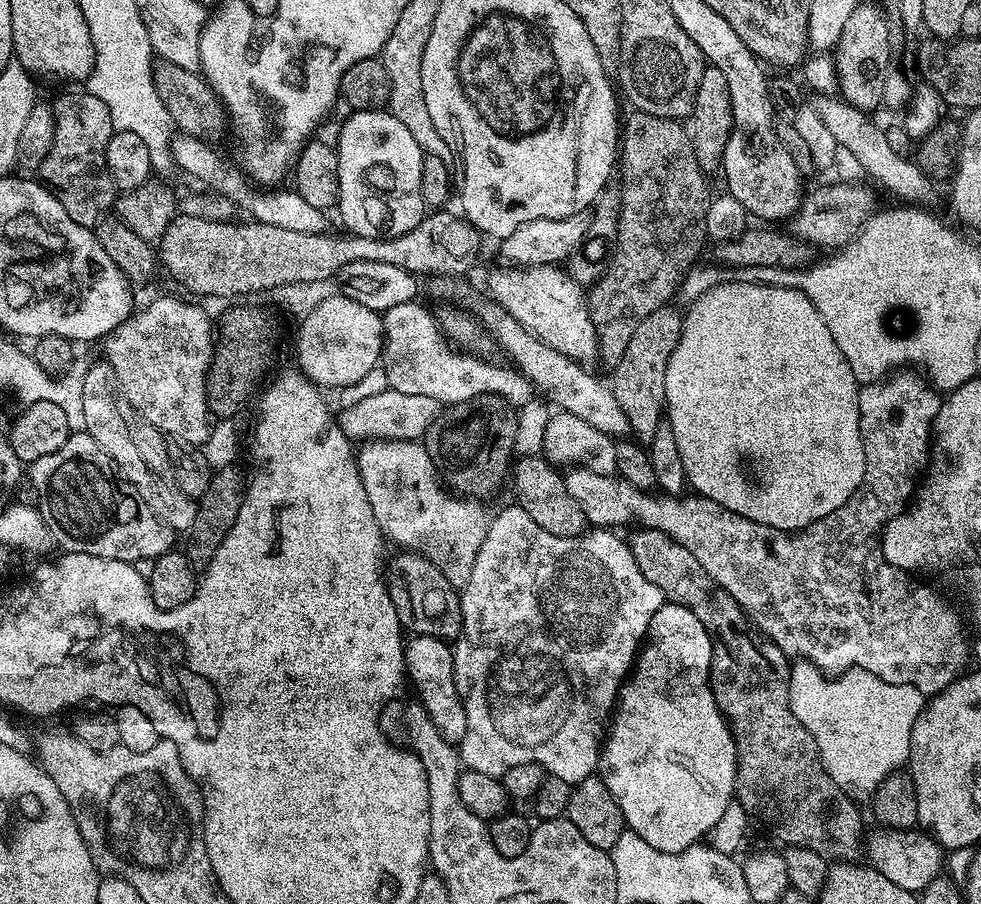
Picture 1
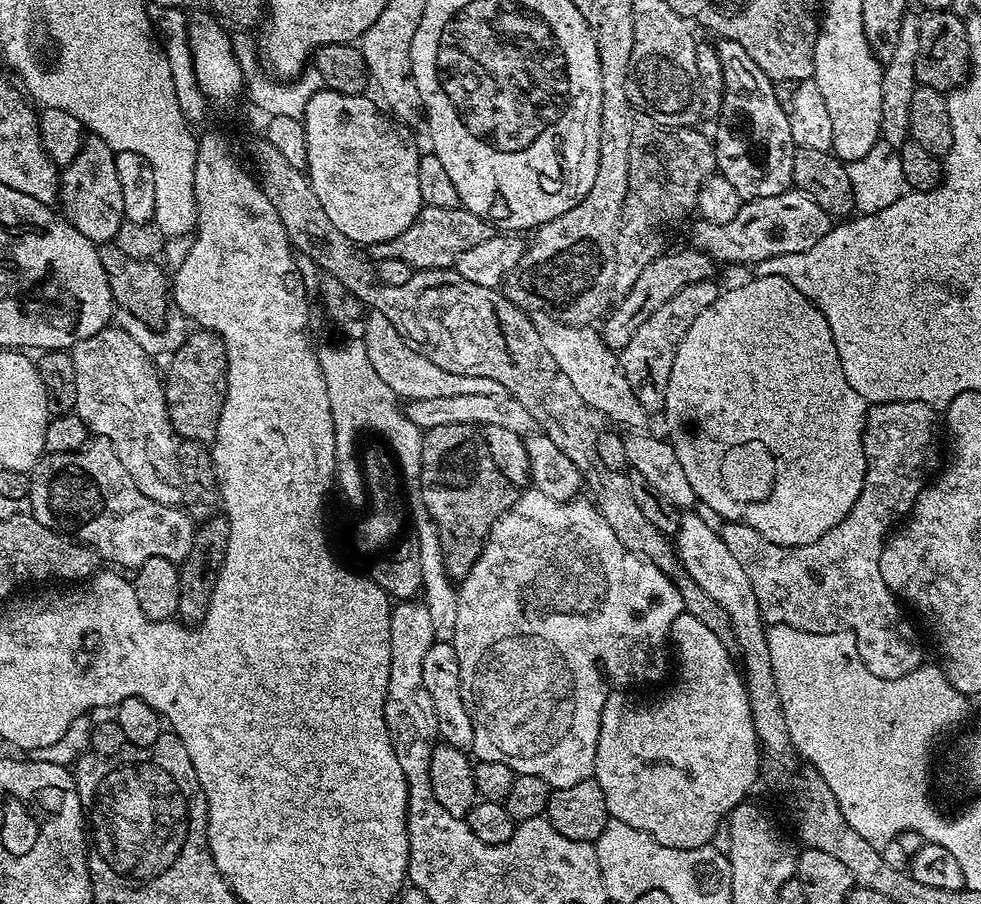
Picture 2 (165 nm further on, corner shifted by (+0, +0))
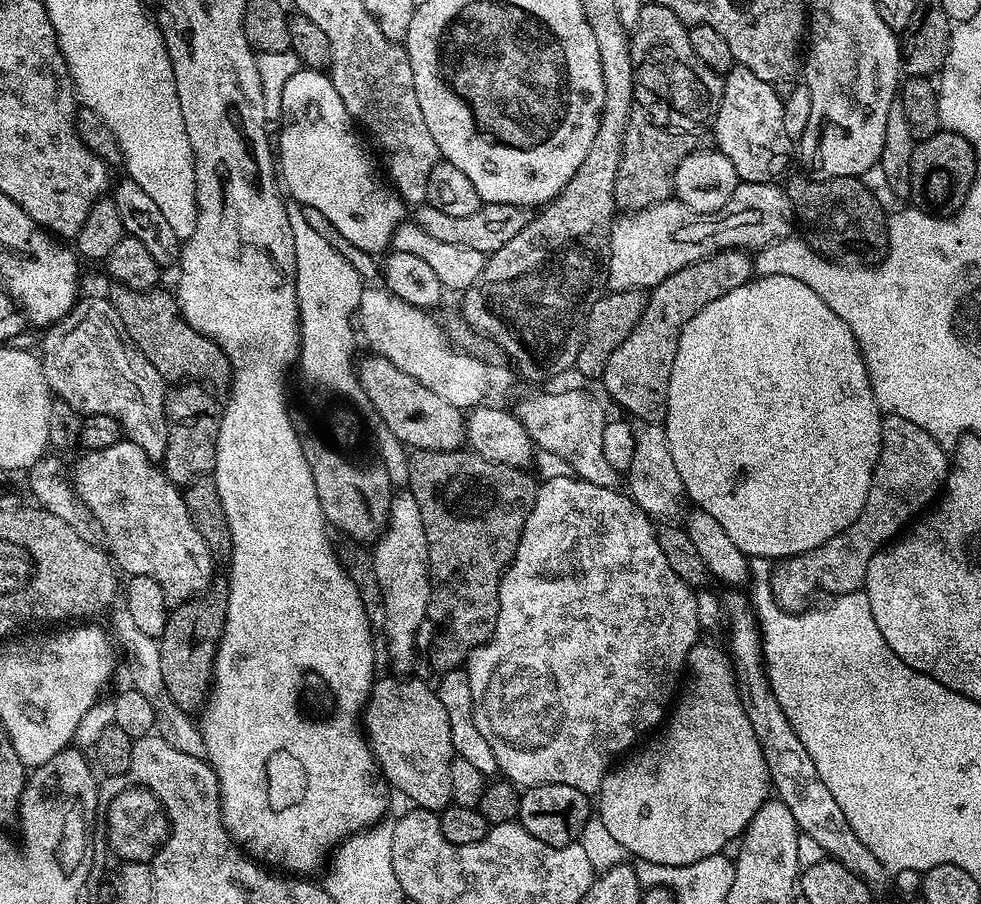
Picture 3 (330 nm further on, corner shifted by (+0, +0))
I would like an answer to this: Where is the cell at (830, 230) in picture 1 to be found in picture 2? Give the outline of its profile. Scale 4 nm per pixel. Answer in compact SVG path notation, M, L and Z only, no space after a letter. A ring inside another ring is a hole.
M795 186L770 198L743 201L738 214L734 214L730 222L709 224L707 220L697 219L695 223L692 228L691 247L704 252L721 265L745 266L778 258L778 254L798 254L802 250L810 250L814 242L826 238L826 234L834 227L833 217L829 216L826 210L822 210L822 206L814 202L814 198L810 198Z

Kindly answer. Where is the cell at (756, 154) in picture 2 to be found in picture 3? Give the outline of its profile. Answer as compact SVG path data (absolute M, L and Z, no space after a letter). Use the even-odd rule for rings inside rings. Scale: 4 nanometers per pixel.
M734 66L724 76L722 102L714 117L715 147L730 158L737 177L746 184L773 183L794 156L794 141L786 134L784 101L772 88L748 68Z

